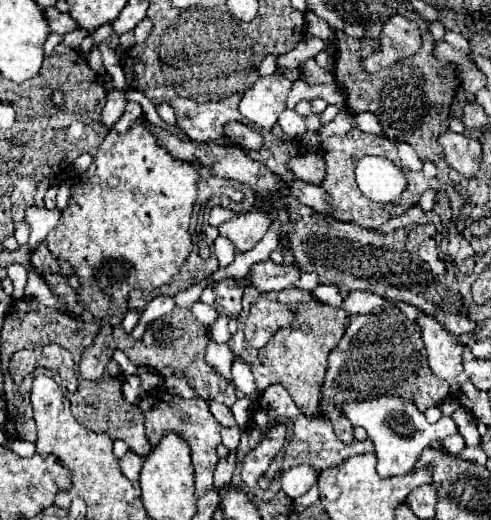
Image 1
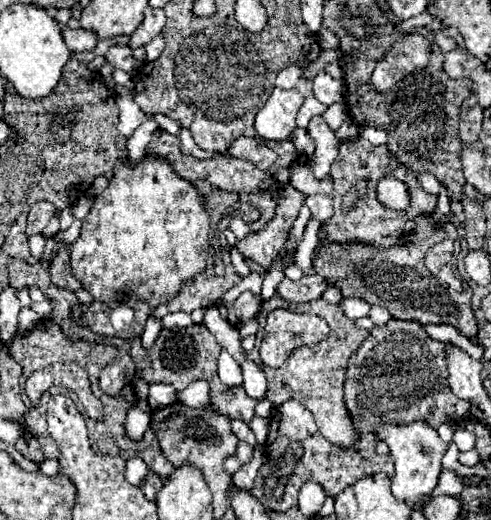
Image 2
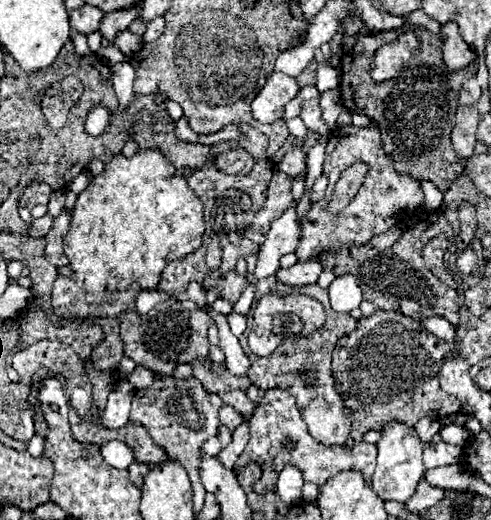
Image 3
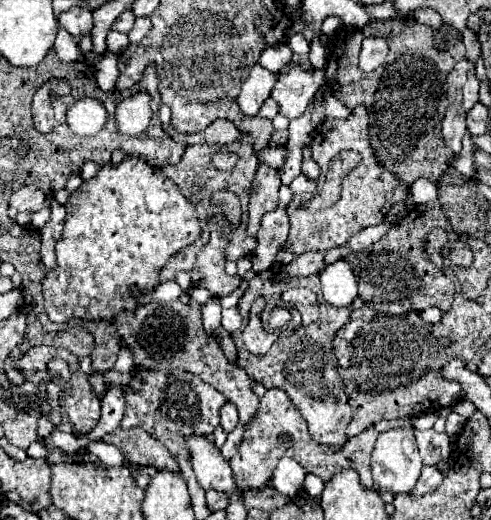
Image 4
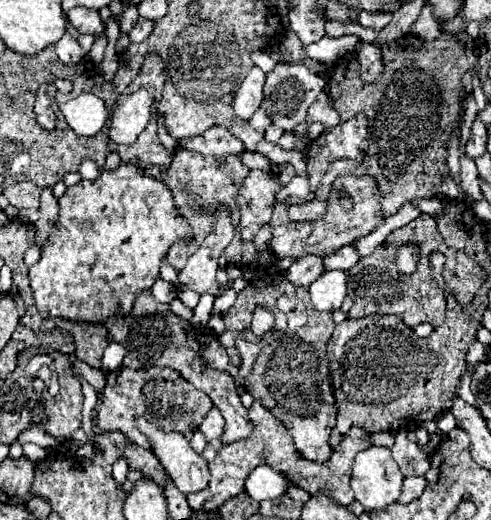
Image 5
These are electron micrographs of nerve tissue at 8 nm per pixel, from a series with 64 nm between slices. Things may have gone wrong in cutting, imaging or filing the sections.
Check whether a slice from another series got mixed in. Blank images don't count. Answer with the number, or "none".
none

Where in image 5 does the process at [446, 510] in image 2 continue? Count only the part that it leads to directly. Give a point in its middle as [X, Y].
[413, 486]

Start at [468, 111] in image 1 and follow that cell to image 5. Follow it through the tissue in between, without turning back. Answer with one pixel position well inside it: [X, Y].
[477, 146]

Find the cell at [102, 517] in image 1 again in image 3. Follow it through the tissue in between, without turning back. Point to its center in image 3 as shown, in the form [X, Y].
[102, 499]

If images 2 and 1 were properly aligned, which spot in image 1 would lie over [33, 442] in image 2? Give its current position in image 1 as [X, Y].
[16, 423]

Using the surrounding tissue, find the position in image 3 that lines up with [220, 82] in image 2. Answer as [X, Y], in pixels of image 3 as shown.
[218, 66]

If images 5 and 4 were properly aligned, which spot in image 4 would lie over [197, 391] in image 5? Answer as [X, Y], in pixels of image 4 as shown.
[212, 386]

